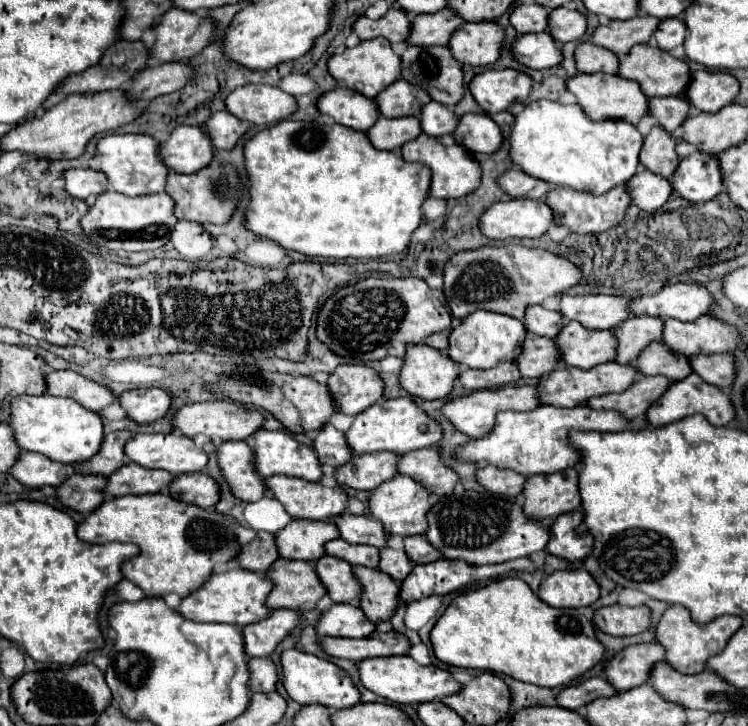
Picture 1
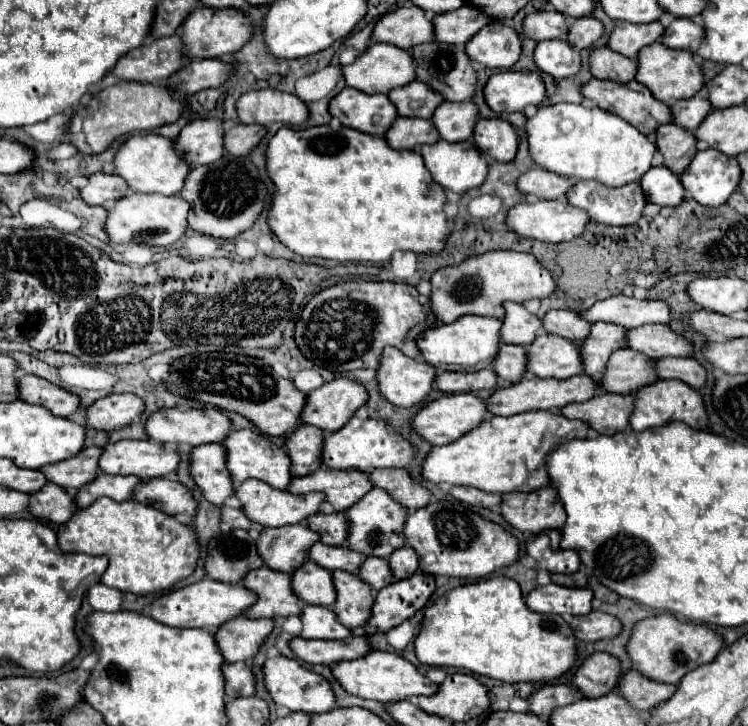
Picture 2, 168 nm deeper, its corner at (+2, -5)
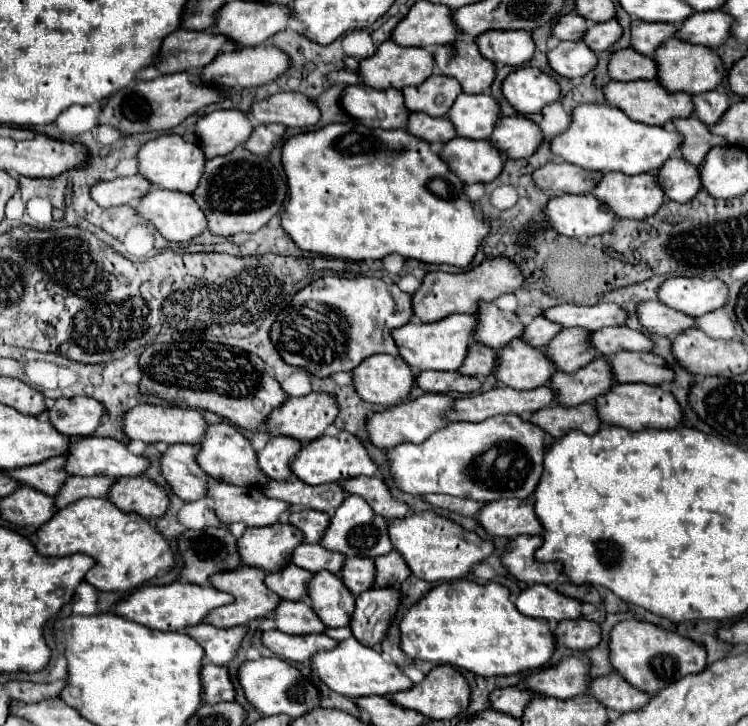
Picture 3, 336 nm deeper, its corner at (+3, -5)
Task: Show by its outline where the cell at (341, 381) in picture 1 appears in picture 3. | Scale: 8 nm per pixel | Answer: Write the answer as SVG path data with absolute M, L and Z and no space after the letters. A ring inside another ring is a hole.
M310 392L302 398L288 398L266 420L266 430L278 430L300 442L316 440L334 424L338 416L338 402L334 394Z

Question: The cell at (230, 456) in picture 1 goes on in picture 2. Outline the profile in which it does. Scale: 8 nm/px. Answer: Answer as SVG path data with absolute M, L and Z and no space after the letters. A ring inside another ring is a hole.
M201 444L191 450L189 460L189 474L193 482L199 486L205 500L209 500L215 506L221 506L225 498L233 496L233 480L229 478L229 472L225 470L225 448L221 444Z

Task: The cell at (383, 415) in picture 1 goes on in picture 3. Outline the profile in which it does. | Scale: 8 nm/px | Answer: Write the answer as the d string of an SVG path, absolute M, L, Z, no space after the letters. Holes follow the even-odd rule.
M342 430L338 436L320 436L306 444L298 456L292 462L292 472L296 478L300 478L306 484L330 484L330 482L342 482L356 476L374 476L378 472L378 464L370 458L366 446L362 440L346 430Z

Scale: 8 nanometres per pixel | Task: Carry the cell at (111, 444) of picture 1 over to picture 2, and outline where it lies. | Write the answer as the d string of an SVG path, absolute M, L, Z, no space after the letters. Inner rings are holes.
M83 448L77 456L73 456L69 460L41 466L39 472L49 482L53 482L65 490L79 490L81 486L85 486L87 482L91 482L97 476L99 456L101 456L101 448Z

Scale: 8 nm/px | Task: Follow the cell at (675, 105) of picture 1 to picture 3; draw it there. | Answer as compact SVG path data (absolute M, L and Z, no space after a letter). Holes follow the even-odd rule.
M712 90L692 96L692 104L694 104L694 116L700 118L700 122L706 122L706 126L710 126L718 122L718 118L726 112L728 96Z

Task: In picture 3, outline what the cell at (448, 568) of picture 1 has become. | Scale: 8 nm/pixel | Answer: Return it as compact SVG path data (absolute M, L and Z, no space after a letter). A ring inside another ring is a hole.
M372 588L360 594L350 622L354 638L364 646L380 644L400 608L400 600L402 592L394 588Z

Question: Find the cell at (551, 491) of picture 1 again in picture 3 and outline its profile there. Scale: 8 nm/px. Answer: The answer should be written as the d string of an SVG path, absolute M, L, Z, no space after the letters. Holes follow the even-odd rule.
M534 498L526 500L500 500L500 502L488 502L480 514L480 524L486 528L490 536L504 536L514 538L520 534L542 534L544 526L536 518L534 512Z

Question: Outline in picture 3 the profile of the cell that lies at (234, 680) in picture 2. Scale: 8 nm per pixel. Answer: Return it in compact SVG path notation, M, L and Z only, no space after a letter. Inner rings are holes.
M206 662L202 666L202 684L204 684L204 702L232 702L236 698L236 690L230 682L230 674L226 666L216 666Z

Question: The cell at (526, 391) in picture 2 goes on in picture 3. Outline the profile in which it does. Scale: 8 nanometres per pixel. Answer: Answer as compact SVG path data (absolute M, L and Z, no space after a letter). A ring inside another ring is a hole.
M498 386L490 392L474 394L470 398L458 398L454 408L448 412L450 422L482 422L498 414L518 414L542 410L556 402L556 394L550 386L540 386L532 390L512 390L510 386Z

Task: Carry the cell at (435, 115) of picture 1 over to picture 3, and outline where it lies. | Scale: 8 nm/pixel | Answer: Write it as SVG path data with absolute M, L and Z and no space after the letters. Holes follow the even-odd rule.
M460 94L448 110L446 118L452 122L456 136L470 140L484 140L492 134L498 120L498 102L488 94Z

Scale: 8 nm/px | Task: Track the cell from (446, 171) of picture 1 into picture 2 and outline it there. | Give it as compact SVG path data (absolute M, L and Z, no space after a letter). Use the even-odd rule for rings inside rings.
M439 140L431 146L421 146L421 156L433 178L437 178L441 186L453 192L479 188L489 172L485 154L473 140L459 144Z

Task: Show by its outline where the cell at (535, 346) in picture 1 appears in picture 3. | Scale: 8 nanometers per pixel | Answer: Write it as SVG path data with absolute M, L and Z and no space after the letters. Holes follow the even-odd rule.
M472 342L468 356L464 360L464 366L460 368L460 374L468 374L468 376L490 376L496 370L496 354L492 348L480 344L480 342Z

